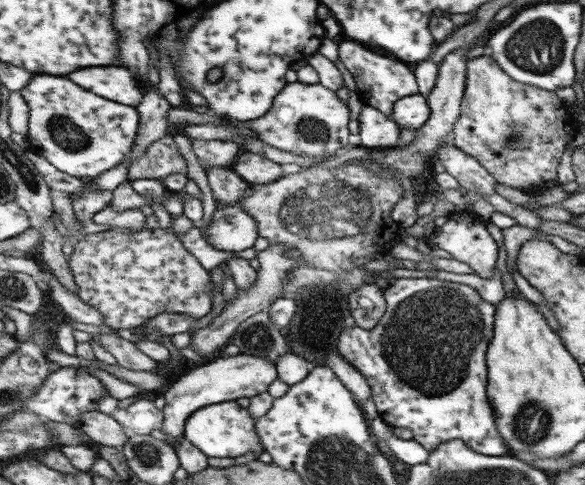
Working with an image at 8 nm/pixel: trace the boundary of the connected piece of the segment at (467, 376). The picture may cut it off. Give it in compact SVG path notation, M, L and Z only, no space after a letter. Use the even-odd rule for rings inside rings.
M394 278L383 290L382 295L385 301L386 309L378 320L378 323L374 324L374 327L370 330L359 329L356 325L351 327L344 326L341 333L337 335L335 341L336 352L343 357L353 368L356 368L366 380L366 383L370 387L371 401L374 403L375 409L378 413L378 419L382 420L386 426L404 427L404 429L410 429L412 433L412 439L416 440L426 452L436 451L436 446L443 441L449 439L459 439L463 441L463 444L480 455L488 456L504 456L506 453L506 447L502 443L502 438L498 431L496 431L496 425L494 425L494 419L492 419L492 409L488 405L486 399L486 367L484 367L484 351L486 351L486 343L490 341L490 337L493 334L493 315L495 307L484 301L478 292L469 285L463 283L454 283L451 281L442 281L436 278ZM456 363L458 363L458 369L462 367L464 371L456 375Z

